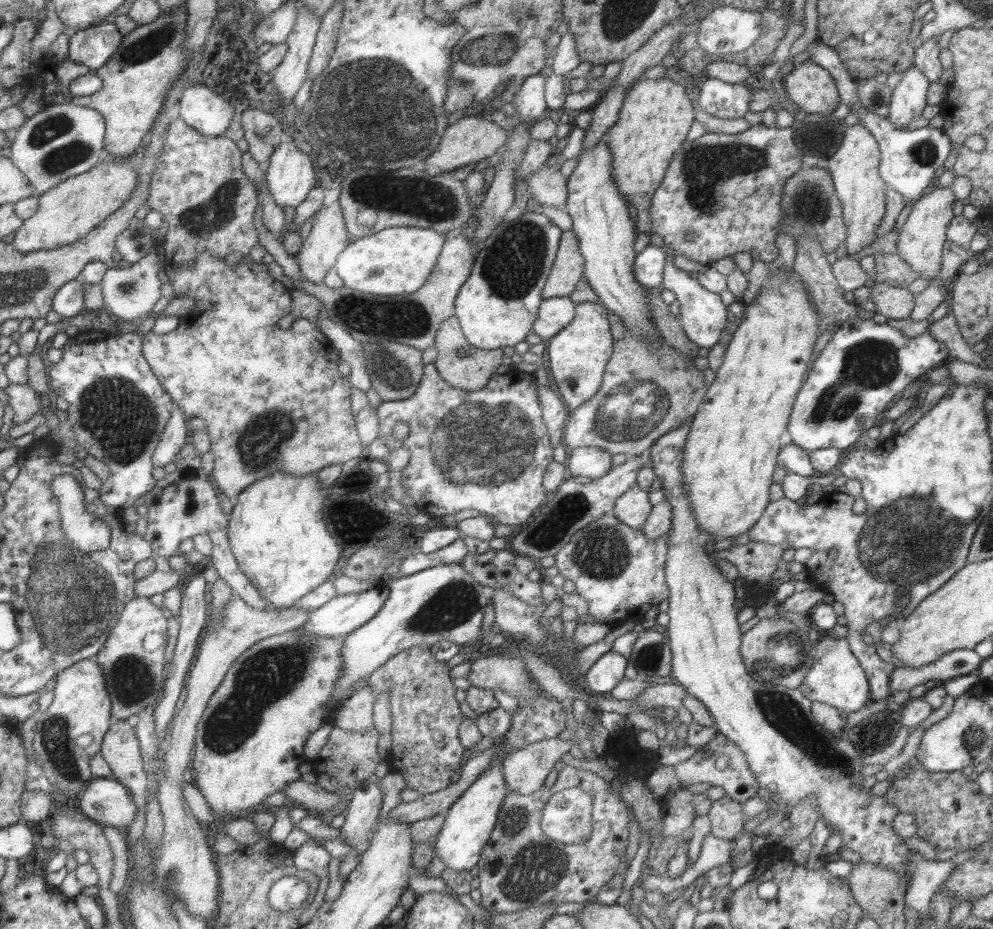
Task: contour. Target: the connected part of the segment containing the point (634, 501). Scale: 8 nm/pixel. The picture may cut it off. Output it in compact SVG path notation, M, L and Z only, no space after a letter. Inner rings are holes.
M635 485L625 490L623 495L615 500L611 514L628 528L640 529L651 510L648 494Z

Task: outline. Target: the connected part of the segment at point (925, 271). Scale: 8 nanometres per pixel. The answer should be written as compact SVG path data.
M933 187L928 189L919 199L915 200L905 223L898 233L897 254L914 271L917 271L919 278L933 280L940 271L941 246L945 240L945 229L952 217L953 202L955 196L951 187Z

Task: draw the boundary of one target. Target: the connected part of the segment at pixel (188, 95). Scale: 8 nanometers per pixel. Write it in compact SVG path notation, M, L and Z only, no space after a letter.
M194 82L185 86L178 99L178 117L193 131L213 138L223 136L235 111L211 88Z

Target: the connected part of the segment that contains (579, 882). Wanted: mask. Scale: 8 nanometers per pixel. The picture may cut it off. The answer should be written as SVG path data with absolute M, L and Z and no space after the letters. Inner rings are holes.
M566 765L558 772L556 781L551 787L544 788L542 785L541 789L531 794L517 794L508 791L500 804L493 830L483 845L481 858L477 862L477 877L480 882L478 887L479 904L485 909L510 913L547 902L560 905L564 902L580 903L593 899L599 889L616 874L615 870L624 856L627 836L629 836L627 810L626 804L622 803L613 793L610 782L605 782L596 774L585 772L583 768L577 769ZM569 787L589 788L591 794L603 794L603 796L597 796L595 800L592 800L593 804L599 804L599 810L597 808L593 810L593 826L590 837L580 845L563 844L551 840L545 836L540 827L542 810L548 798Z

